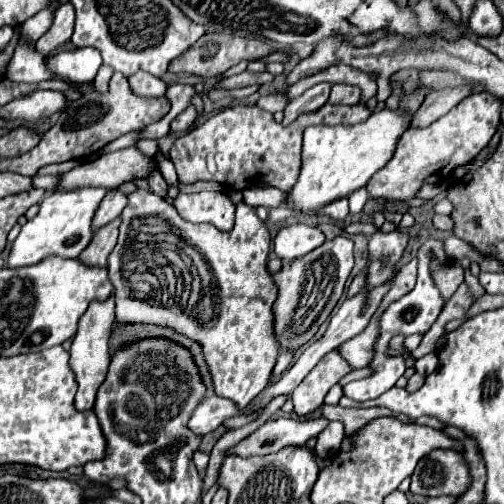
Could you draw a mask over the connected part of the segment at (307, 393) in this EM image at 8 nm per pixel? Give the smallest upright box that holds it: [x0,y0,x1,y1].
[291,349,353,417]

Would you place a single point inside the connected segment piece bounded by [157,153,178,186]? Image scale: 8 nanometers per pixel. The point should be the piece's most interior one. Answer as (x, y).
(166, 167)

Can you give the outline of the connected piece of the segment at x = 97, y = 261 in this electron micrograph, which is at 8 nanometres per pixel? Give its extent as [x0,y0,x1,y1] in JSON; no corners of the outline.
[79,217,121,265]

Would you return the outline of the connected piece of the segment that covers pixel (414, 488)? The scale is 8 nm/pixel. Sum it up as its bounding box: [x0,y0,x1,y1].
[409,449,469,497]

